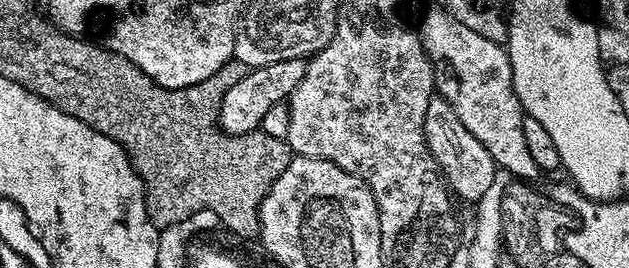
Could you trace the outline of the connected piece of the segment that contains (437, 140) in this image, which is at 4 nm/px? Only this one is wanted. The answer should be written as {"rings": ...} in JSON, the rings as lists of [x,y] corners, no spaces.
{"rings":[[[438,93],[432,95],[429,109],[425,109],[423,132],[427,147],[433,153],[439,170],[443,172],[448,187],[460,200],[468,199],[471,205],[478,203],[481,193],[486,193],[489,185],[493,185],[497,179],[495,162],[493,157],[489,157],[489,149],[485,149],[485,145],[481,145],[481,141],[477,141],[469,129],[465,129],[453,105],[449,105],[449,101],[442,99]]]}

